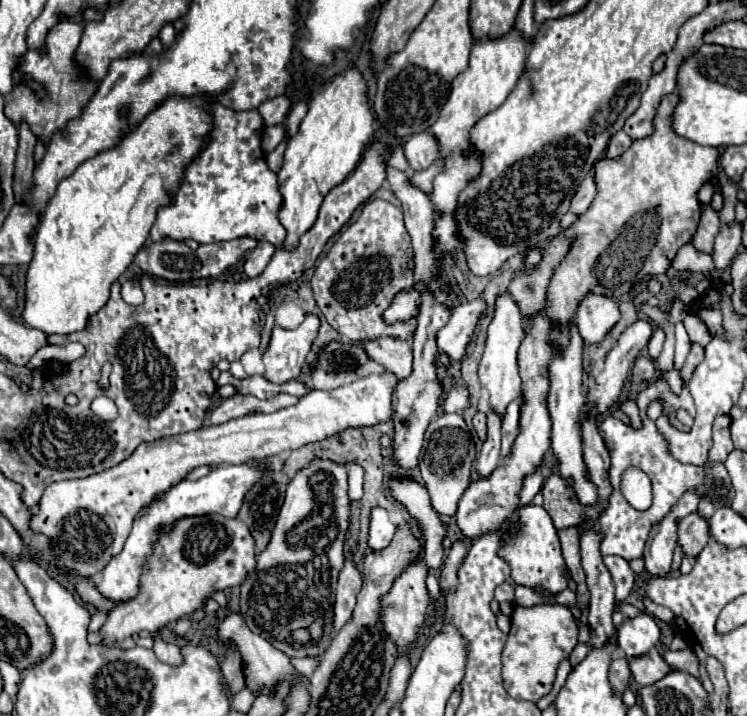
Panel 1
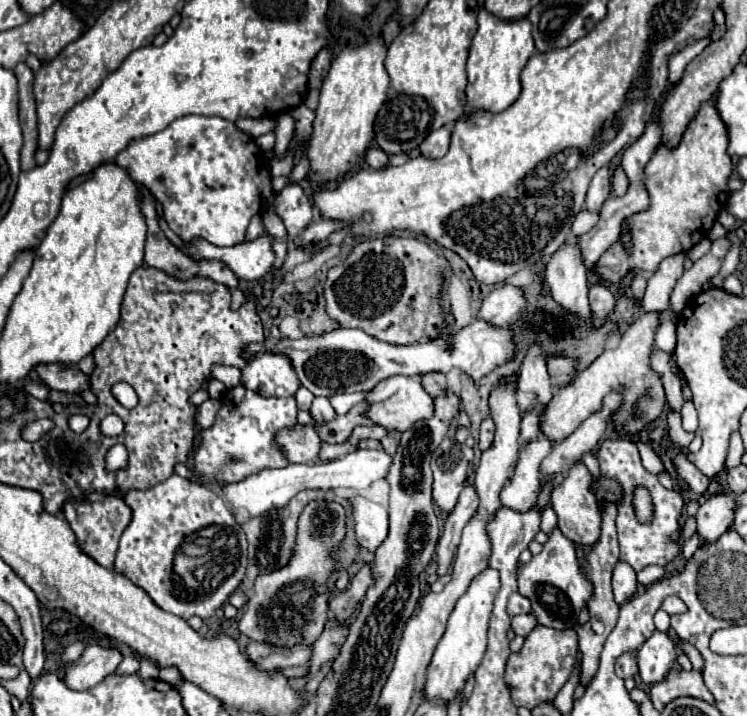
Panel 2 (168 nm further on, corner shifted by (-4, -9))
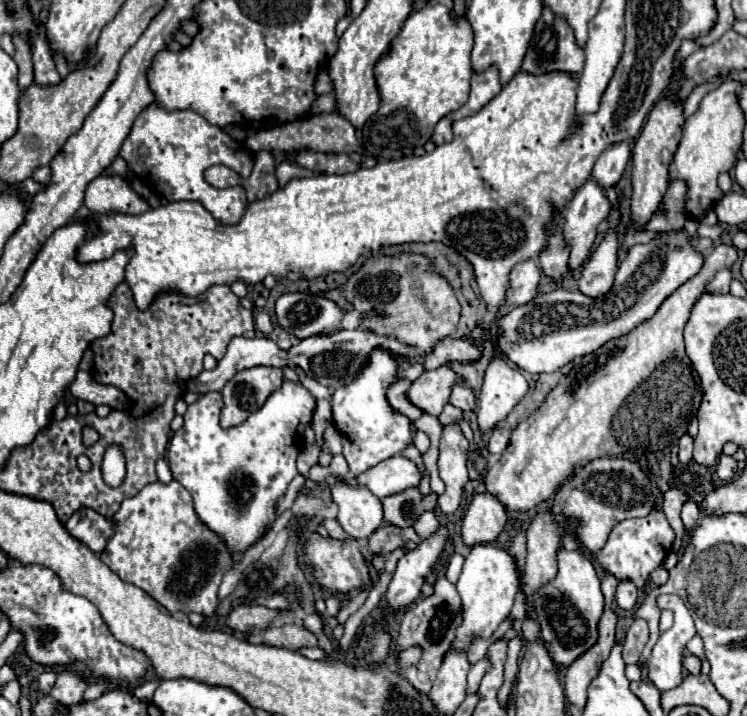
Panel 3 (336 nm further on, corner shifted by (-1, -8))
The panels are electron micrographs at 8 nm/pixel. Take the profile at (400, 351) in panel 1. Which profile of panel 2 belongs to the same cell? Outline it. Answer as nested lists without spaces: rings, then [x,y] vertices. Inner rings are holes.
[[[421,374],[419,376],[421,382],[423,382],[423,388],[431,394],[431,396],[439,396],[439,394],[445,394],[445,388],[447,388],[447,380],[445,380],[445,374]]]

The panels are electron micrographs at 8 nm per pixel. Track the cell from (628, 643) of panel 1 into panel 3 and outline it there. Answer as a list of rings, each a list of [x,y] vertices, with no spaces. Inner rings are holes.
[[[674,594],[660,595],[657,598],[657,605],[661,610],[670,610],[674,615],[674,625],[660,635],[658,643],[654,645],[652,649],[652,655],[646,663],[646,669],[648,669],[648,679],[660,689],[660,691],[670,691],[674,687],[680,685],[680,681],[684,679],[684,667],[682,667],[682,657],[684,657],[684,649],[686,649],[686,643],[696,635],[696,629],[694,629],[694,621],[692,621],[692,615],[690,611],[686,609],[686,605],[683,599]]]

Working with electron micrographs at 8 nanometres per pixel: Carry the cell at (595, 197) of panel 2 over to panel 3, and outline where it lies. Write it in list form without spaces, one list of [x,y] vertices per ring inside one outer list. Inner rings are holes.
[[[620,141],[616,145],[610,145],[594,163],[592,177],[606,189],[610,185],[616,185],[626,169],[626,163],[630,159],[630,145],[628,141]]]

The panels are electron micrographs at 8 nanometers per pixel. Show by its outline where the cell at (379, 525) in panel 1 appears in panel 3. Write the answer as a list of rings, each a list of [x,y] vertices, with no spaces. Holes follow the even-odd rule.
[[[332,475],[330,493],[338,505],[338,523],[356,539],[370,537],[382,523],[382,501],[362,485],[350,485],[344,477]]]

